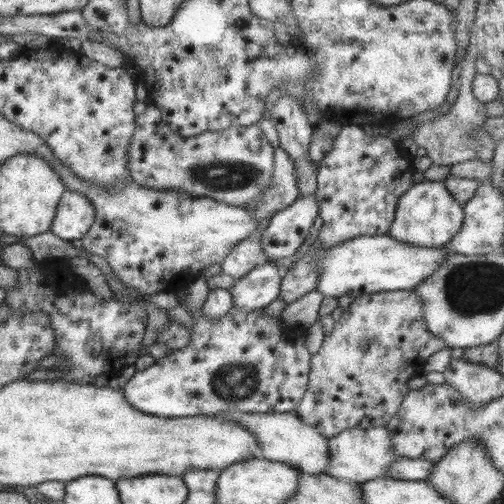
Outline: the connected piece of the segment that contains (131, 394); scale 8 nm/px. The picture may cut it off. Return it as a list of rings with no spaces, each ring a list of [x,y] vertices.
[[[232,306],[223,316],[219,318],[207,318],[202,316],[202,312],[192,312],[192,310],[187,310],[191,316],[194,325],[190,332],[191,342],[181,350],[175,350],[171,353],[167,353],[164,357],[155,359],[154,363],[139,371],[135,371],[129,380],[121,386],[125,400],[131,405],[131,408],[143,412],[143,414],[148,414],[151,416],[160,416],[165,418],[175,418],[175,417],[186,417],[186,416],[197,416],[197,415],[215,415],[216,412],[224,410],[240,410],[241,412],[250,413],[278,413],[278,412],[291,412],[297,406],[299,400],[303,396],[303,392],[307,388],[308,372],[309,372],[309,359],[310,355],[305,345],[303,345],[303,340],[306,338],[306,330],[299,330],[299,340],[287,340],[285,338],[289,336],[283,324],[280,324],[276,319],[276,314],[269,316],[266,312],[259,310],[239,310]]]

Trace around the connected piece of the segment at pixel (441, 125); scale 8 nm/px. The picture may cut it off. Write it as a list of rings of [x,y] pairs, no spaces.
[[[470,47],[467,54],[463,56],[463,62],[458,64],[454,76],[454,89],[458,92],[455,102],[449,110],[437,120],[423,122],[408,134],[417,147],[426,150],[426,156],[432,164],[449,166],[462,163],[467,160],[480,160],[490,162],[496,142],[491,135],[483,130],[485,121],[484,103],[479,102],[472,91],[472,80],[475,74],[474,60],[477,57],[476,49]]]

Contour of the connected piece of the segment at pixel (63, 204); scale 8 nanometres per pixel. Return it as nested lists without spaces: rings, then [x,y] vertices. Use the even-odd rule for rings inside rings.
[[[65,190],[57,203],[50,231],[66,241],[79,240],[93,220],[94,210],[87,197]]]

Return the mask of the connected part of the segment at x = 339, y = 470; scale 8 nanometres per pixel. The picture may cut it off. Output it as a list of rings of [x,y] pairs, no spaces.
[[[384,427],[346,428],[326,439],[326,443],[329,460],[323,473],[337,480],[364,483],[367,480],[383,478],[387,466],[399,460],[397,454],[390,449],[387,431]]]

